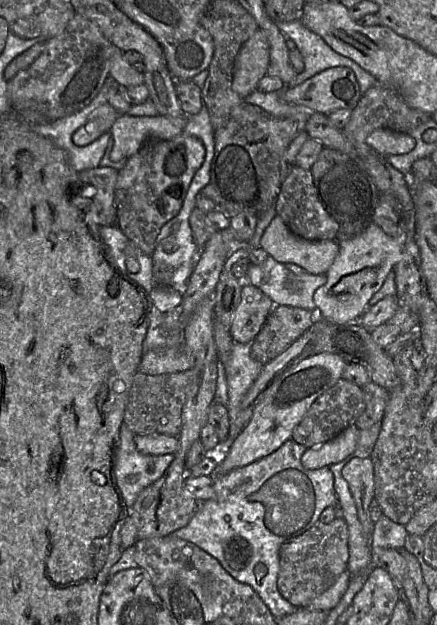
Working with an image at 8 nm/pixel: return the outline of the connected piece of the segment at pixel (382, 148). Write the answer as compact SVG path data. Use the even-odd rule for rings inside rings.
M376 129L371 132L366 142L383 156L406 154L415 147L415 139L410 135L391 129Z

